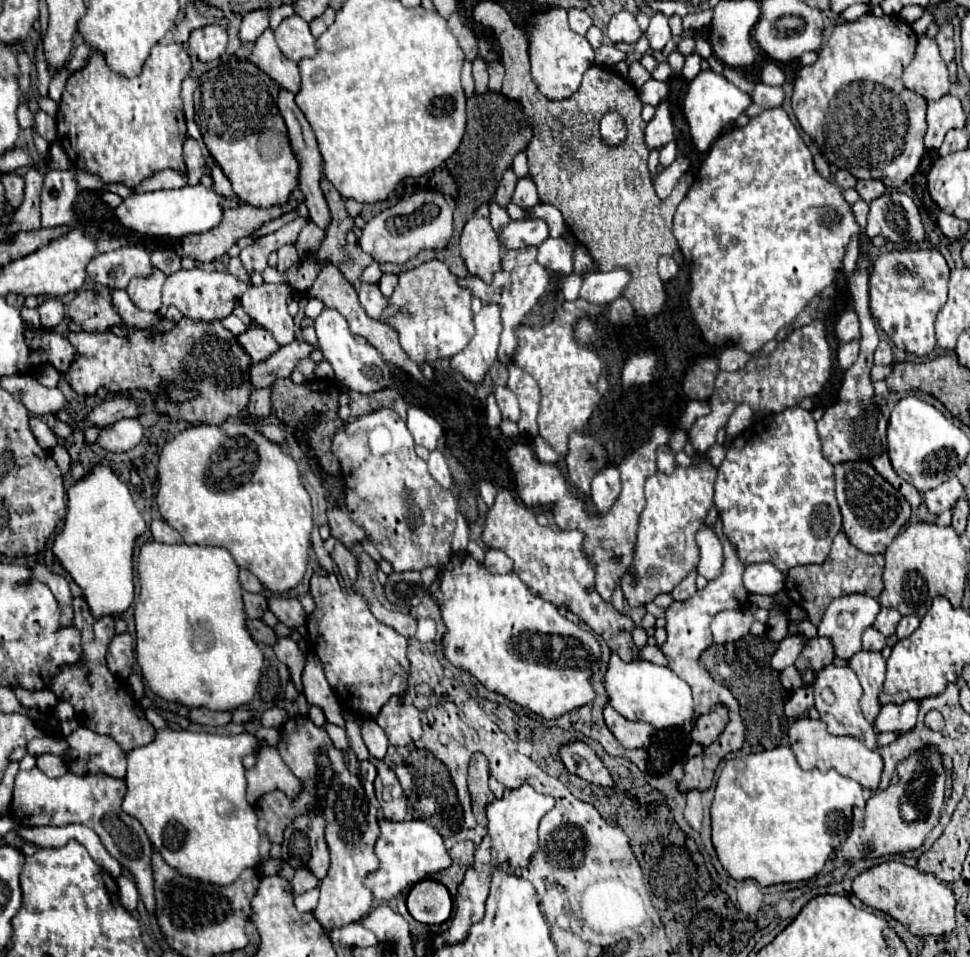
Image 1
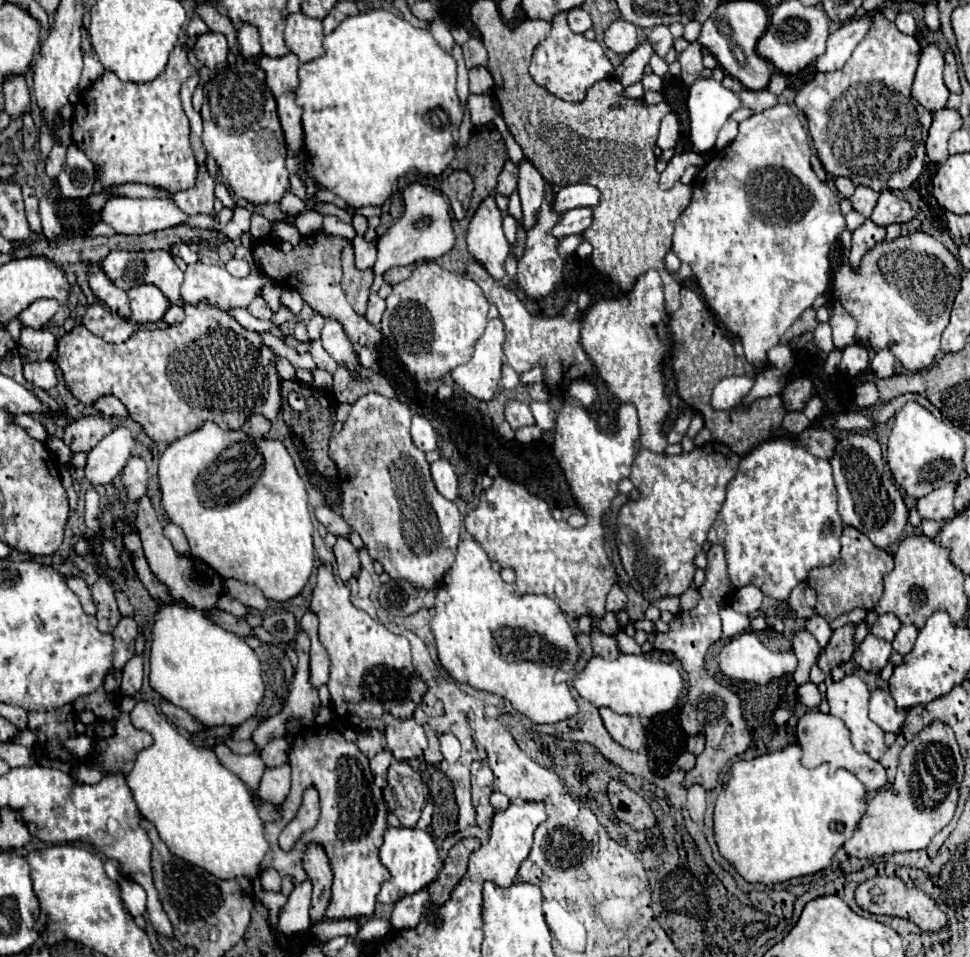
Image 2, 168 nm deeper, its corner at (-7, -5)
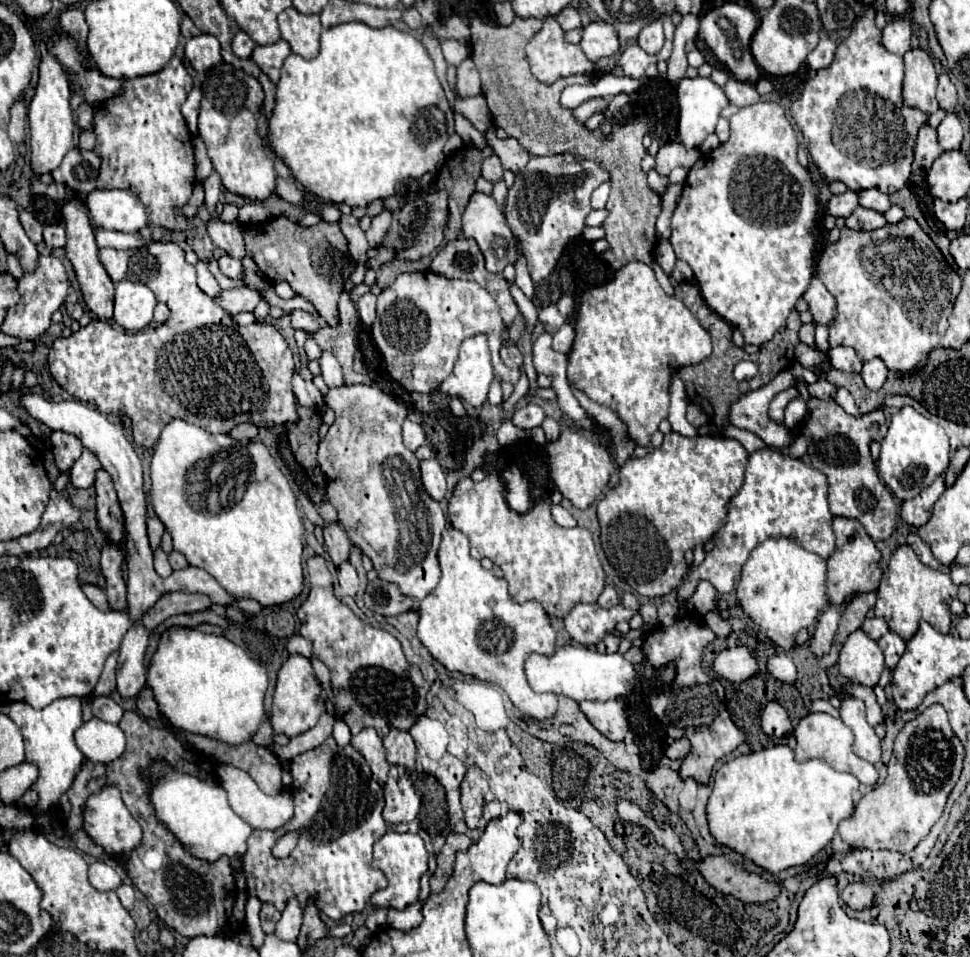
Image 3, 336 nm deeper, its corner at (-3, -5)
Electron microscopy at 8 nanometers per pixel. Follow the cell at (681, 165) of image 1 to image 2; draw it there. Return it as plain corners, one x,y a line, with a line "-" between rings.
682,152
682,154
676,154
666,170
660,174
660,184
662,188
670,188
674,182
678,182
678,178
682,176
682,172
688,168
688,166
698,166
702,168
704,166
704,156
698,154
698,152

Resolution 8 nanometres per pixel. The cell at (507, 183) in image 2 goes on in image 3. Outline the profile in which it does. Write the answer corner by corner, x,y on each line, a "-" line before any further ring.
490,156
482,162
482,178
486,178
488,182
498,182
502,180
502,174
504,174
504,168
502,168
502,162
498,160
498,156

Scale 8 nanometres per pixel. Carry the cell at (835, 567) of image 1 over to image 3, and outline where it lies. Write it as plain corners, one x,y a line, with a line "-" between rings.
834,518
834,534
836,534
836,552
828,558
828,574
826,574
826,598
832,606
842,604
850,594
866,594
876,592
882,570
880,570
880,550
874,546
872,538
866,534
862,524
852,518

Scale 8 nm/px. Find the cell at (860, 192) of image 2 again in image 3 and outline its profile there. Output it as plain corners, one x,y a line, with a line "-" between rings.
848,190
844,194
836,194
830,198
828,202
828,214
832,216
850,216
850,212
854,212
854,208
858,208
858,194

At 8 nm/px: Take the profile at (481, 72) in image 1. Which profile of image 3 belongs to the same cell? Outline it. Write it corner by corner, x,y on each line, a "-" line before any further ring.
466,58
460,66
458,66
458,92
462,98
470,98
482,92
480,86
480,74
474,66
474,62
470,58

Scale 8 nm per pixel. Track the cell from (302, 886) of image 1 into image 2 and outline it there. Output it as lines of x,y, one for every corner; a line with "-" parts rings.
310,880
298,884
292,894
288,896
286,906
282,908
280,920
278,920
278,930
286,936
304,936
310,930
310,894
312,894
312,884

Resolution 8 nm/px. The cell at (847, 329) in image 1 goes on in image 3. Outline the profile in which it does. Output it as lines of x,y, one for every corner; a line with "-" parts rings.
816,276
812,278
812,282
810,282
810,286
808,286
808,290
806,290
806,294
802,298
808,300
808,308
810,308
816,324
830,326
834,322
836,300

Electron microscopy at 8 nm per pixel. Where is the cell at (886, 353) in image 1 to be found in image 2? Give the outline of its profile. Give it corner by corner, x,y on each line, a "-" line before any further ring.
878,350
870,362
870,370
878,378
890,378
890,376
894,376
894,362
896,362
896,358
890,350

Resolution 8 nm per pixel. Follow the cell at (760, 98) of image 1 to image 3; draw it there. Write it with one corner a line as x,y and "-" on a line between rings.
736,78
728,80
728,84
724,86
724,92
726,92
730,104
736,104
740,108
760,102
760,94
756,92
756,88
748,82
738,82

